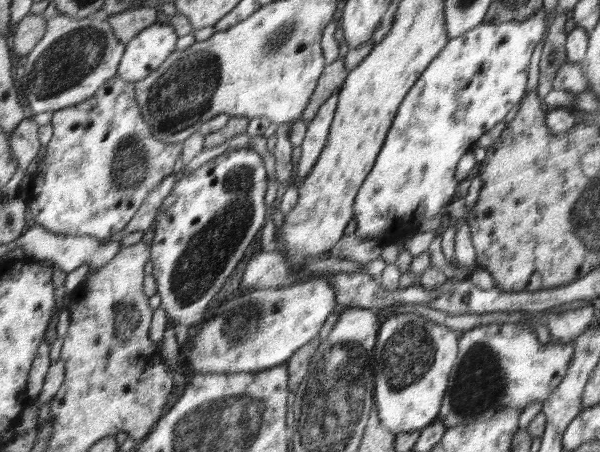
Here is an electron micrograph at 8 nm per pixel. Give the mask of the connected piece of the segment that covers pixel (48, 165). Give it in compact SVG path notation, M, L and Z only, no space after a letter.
M119 76L91 99L56 111L52 124L55 135L40 163L35 188L27 203L36 224L54 233L96 235L104 240L123 231L139 213L151 191L175 171L177 161L184 153L184 144L165 142L157 136L154 126L143 115L136 83L124 81Z

